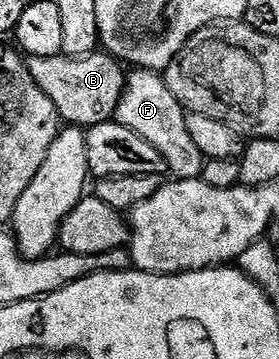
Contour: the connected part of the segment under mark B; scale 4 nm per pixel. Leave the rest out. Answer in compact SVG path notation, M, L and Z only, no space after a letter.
M103 50L89 56L32 56L27 60L27 69L33 74L33 82L37 82L49 102L53 102L60 121L84 130L112 119L127 89L128 73L124 65Z

